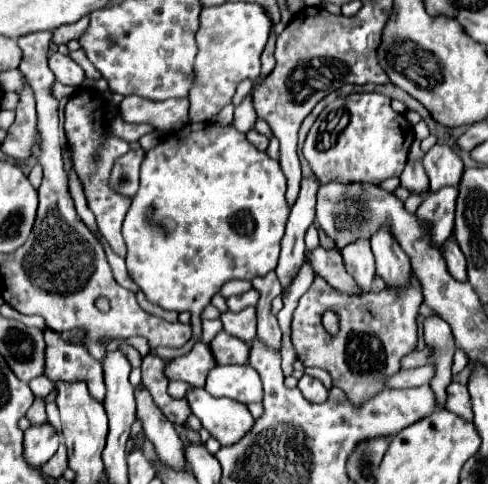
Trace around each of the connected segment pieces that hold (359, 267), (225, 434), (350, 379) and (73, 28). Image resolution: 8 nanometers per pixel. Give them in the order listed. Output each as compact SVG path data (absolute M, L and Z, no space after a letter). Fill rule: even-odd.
M369 240L351 242L347 248L343 248L343 256L345 256L345 266L349 268L349 274L357 280L363 292L369 292L371 282L375 278L375 260L373 260Z
M189 388L185 400L191 412L201 420L213 438L225 444L235 444L253 428L253 416L245 404L229 398L215 398L205 388Z
M415 274L405 288L385 288L379 293L365 296L349 296L329 286L321 276L315 276L311 288L299 298L299 306L293 314L293 346L303 366L317 366L329 370L333 386L345 390L353 404L361 404L381 392L385 386L381 380L399 372L401 356L415 350L417 344L417 312L423 302L419 294L421 286ZM323 312L337 312L339 332L331 336L323 324Z
M81 18L79 22L73 22L73 24L63 24L59 28L53 30L53 42L55 44L67 44L69 40L75 40L81 36L81 32L85 32L87 28L87 18Z

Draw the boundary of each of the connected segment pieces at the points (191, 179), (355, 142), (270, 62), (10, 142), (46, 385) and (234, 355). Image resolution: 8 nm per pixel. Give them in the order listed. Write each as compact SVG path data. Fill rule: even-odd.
M213 122L189 124L145 152L141 164L141 188L123 220L127 268L153 304L159 304L165 310L191 312L192 326L192 337L183 347L158 347L151 349L151 354L171 353L171 359L187 354L201 335L203 308L209 306L211 298L225 282L235 278L253 280L255 276L265 276L275 270L289 216L285 190L285 174L281 172L279 162L257 150L235 126L217 126Z
M349 94L331 102L313 122L303 144L303 156L319 184L379 184L387 178L397 178L403 172L411 142L413 126L405 114L391 108L391 98L383 94Z
M271 28L269 42L267 42L267 46L265 46L265 50L263 50L263 56L261 56L261 60L263 60L263 66L261 66L261 78L263 78L265 74L269 74L269 72L273 70L273 66L275 66L275 58L273 58L275 40L277 40L277 36L275 36L275 32L273 32L273 28Z
M25 82L23 88L17 92L19 104L17 104L17 118L13 126L9 128L7 138L1 144L1 150L15 158L15 160L27 160L37 144L37 114L35 114L35 96L29 84Z
M37 376L29 382L29 388L35 392L35 396L47 396L51 390L53 390L53 384L45 378L45 376Z
M223 330L209 342L209 348L217 364L245 364L249 358L249 344Z

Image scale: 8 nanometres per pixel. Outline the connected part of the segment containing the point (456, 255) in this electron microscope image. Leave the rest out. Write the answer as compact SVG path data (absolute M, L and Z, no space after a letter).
M453 234L445 240L445 244L441 246L441 250L443 250L443 256L445 256L445 262L447 262L447 268L449 268L451 276L457 278L457 280L461 280L461 282L465 282L467 280L465 256L459 250L459 244L457 244L457 240L455 240Z

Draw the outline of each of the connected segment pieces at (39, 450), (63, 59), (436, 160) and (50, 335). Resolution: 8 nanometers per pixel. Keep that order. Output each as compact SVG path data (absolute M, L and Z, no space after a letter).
M49 422L39 426L29 426L25 430L23 446L25 446L27 462L35 468L41 468L41 464L45 464L45 460L49 460L53 452L57 452L59 434Z
M55 52L51 58L49 58L49 68L53 70L55 78L61 82L61 84L69 84L69 86L75 86L79 88L81 82L85 80L85 72L83 68L73 62L69 56L63 56L59 52Z
M435 144L423 158L423 168L431 180L431 192L437 192L445 186L457 186L463 176L463 162L459 154L449 148Z
M45 330L45 376L57 382L87 382L89 394L95 400L105 398L105 382L103 382L103 368L97 360L89 356L83 346L71 344L63 340L57 332Z

